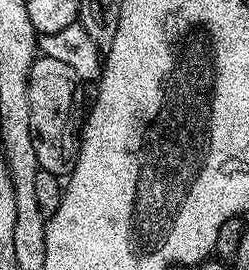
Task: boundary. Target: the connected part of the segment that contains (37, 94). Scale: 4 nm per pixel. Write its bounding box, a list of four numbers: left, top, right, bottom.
[27,56,79,173]

